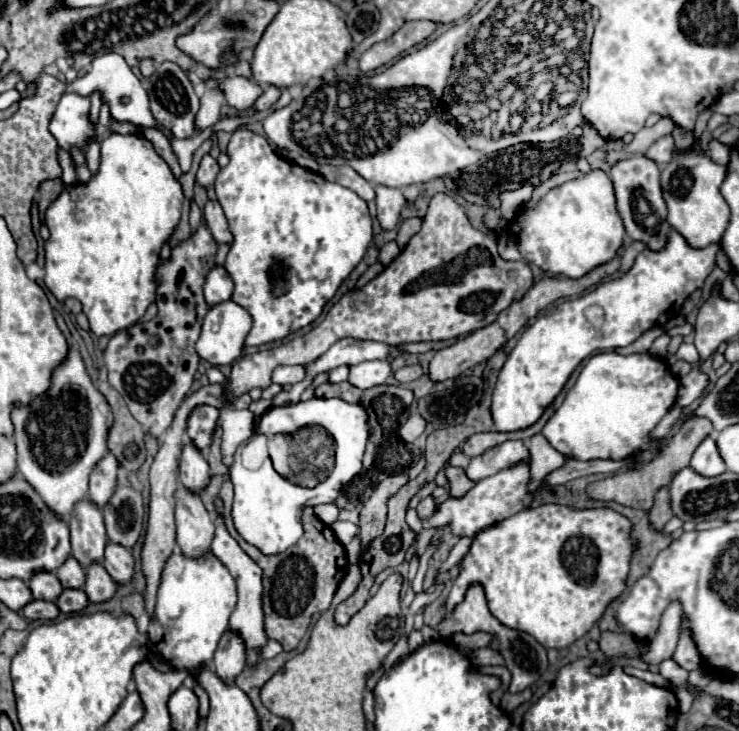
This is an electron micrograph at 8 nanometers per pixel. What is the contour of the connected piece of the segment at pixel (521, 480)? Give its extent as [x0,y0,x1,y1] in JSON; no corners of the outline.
[423,465,533,537]

